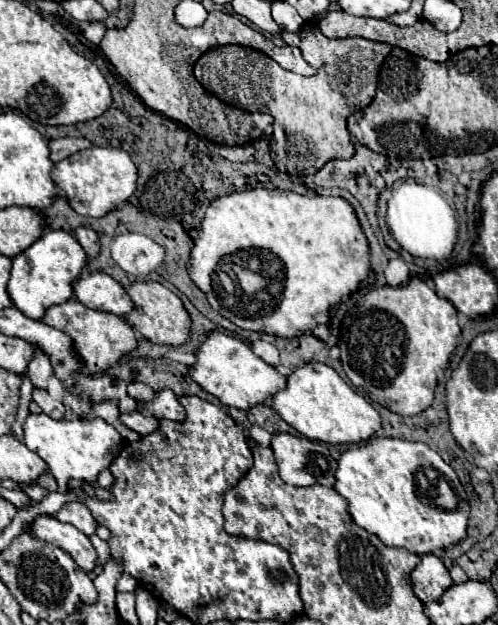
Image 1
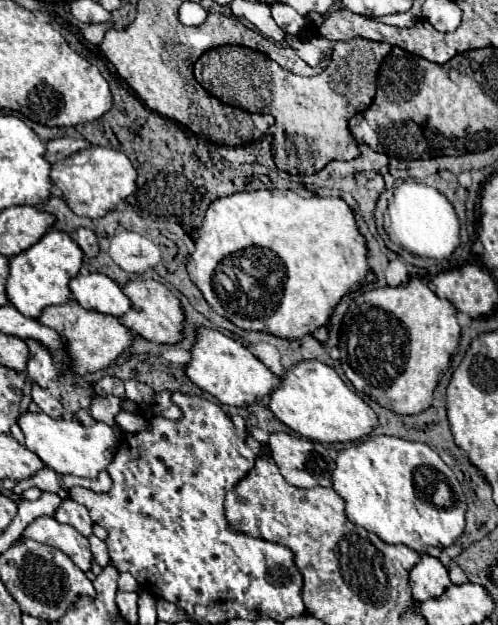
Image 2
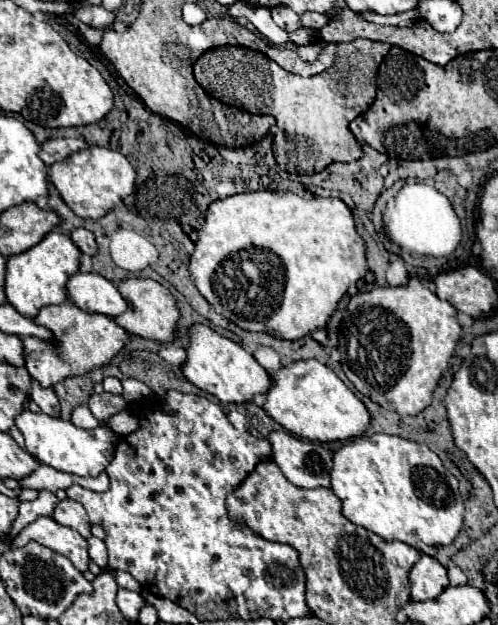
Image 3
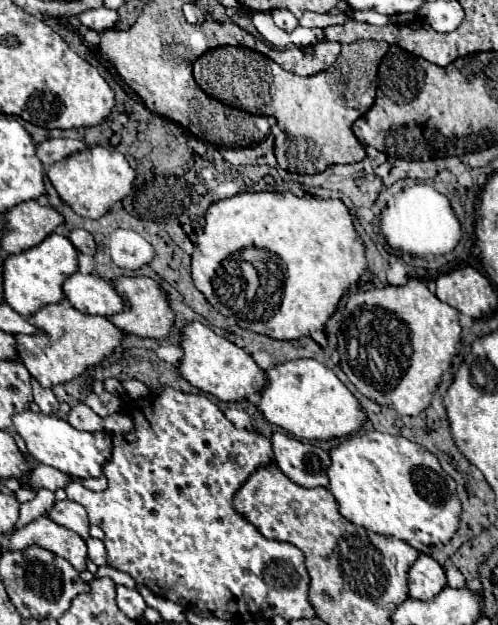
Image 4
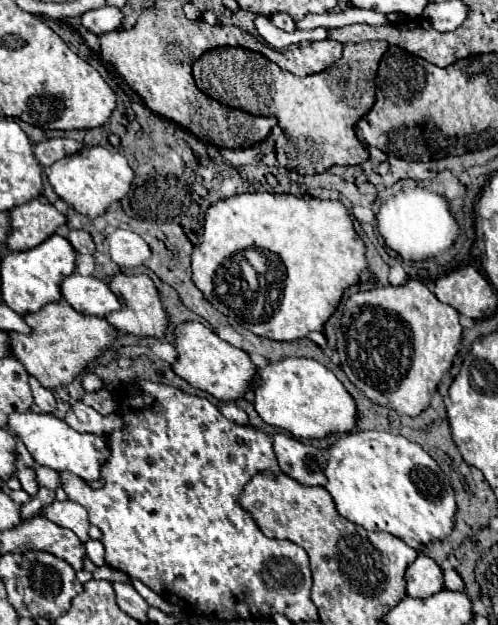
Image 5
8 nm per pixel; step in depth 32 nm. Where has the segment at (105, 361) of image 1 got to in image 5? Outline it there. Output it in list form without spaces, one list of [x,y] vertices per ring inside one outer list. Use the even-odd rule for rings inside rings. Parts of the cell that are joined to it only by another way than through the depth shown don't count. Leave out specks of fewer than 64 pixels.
[[[66,300],[46,304],[42,310],[24,316],[32,328],[30,334],[10,332],[12,356],[24,364],[30,376],[34,376],[44,388],[58,388],[70,384],[90,362],[94,362],[106,348],[116,342],[116,330],[106,318],[86,316],[70,308]]]

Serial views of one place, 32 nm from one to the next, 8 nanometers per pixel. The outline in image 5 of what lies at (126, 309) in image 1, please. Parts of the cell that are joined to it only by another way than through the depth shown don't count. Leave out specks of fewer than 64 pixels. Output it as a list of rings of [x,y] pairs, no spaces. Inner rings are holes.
[[[78,272],[70,274],[62,282],[62,298],[74,310],[88,316],[106,318],[108,314],[122,308],[118,296],[104,280],[98,280],[94,276],[82,276]]]

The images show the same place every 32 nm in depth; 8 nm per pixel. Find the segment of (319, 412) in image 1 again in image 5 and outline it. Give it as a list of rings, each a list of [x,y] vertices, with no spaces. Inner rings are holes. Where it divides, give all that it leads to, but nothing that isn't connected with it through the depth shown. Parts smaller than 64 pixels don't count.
[[[286,358],[270,362],[266,368],[258,368],[258,376],[252,384],[256,394],[254,408],[266,424],[282,428],[296,438],[326,438],[328,434],[344,434],[356,428],[358,408],[354,398],[342,386],[342,382],[324,364],[310,358]]]

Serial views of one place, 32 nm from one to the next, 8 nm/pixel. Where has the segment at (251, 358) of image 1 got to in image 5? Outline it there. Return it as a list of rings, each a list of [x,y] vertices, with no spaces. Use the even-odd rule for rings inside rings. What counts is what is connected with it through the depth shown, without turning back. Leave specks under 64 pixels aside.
[[[184,322],[176,328],[176,350],[178,360],[174,362],[174,372],[190,382],[194,388],[200,388],[222,402],[244,398],[250,392],[250,380],[254,380],[254,372],[258,370],[250,356],[222,340],[212,328],[200,322]]]

